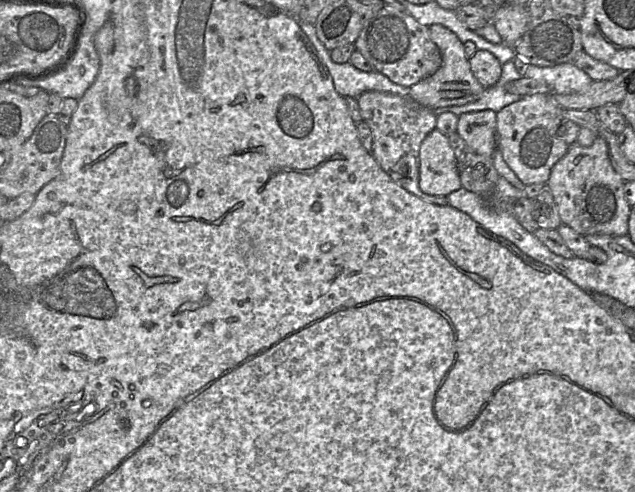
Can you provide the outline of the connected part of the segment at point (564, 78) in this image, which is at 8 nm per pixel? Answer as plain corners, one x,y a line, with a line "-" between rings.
562,63
552,67
529,66
525,77
541,79
551,89
552,94
569,94
579,92
593,82
583,70
569,63

